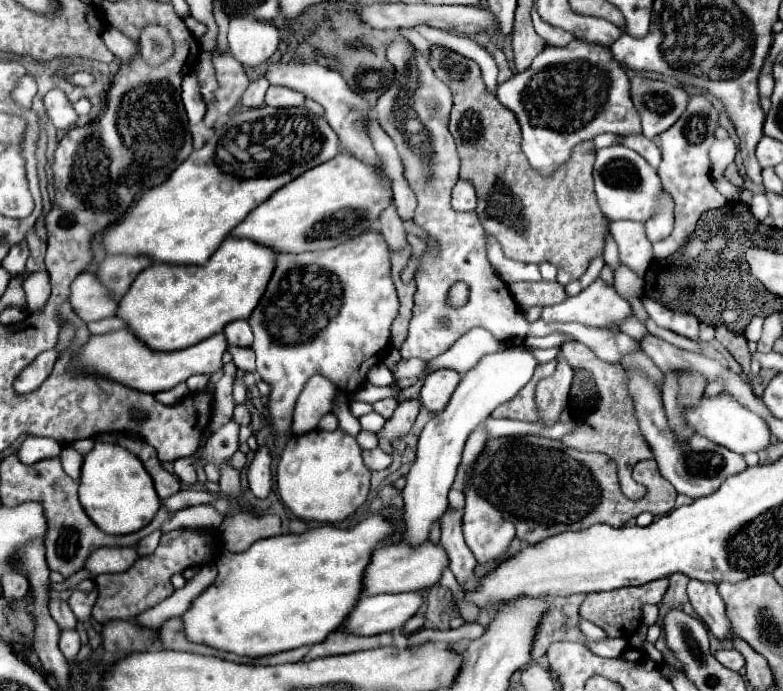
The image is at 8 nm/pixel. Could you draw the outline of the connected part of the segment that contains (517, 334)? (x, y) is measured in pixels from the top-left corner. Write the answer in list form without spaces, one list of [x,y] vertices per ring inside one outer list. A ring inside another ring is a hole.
[[[395,40],[387,48],[387,58],[395,68],[395,82],[377,100],[377,120],[395,142],[405,168],[405,178],[417,196],[413,222],[441,242],[439,256],[433,260],[425,260],[425,264],[421,264],[421,272],[417,274],[415,308],[409,336],[399,350],[401,356],[433,360],[439,354],[447,352],[457,342],[457,338],[473,326],[487,328],[497,340],[503,342],[527,336],[547,336],[555,330],[567,332],[589,346],[601,360],[615,360],[615,364],[621,364],[625,354],[641,352],[639,342],[623,334],[621,330],[611,332],[589,328],[583,324],[547,324],[543,320],[531,324],[525,320],[507,284],[495,274],[487,258],[487,234],[483,232],[477,214],[453,212],[451,208],[451,188],[459,178],[459,156],[455,150],[455,140],[447,128],[449,112],[453,106],[449,88],[433,74],[427,60],[407,40]],[[457,280],[469,284],[469,302],[461,308],[449,308],[445,304],[445,298],[451,284]],[[441,320],[447,320],[447,324],[441,324]]]

